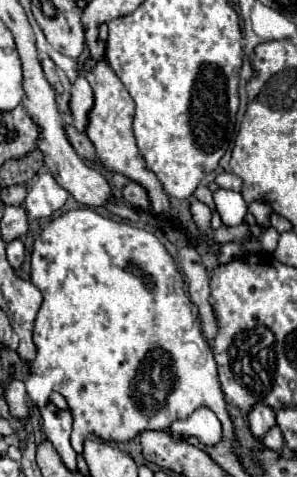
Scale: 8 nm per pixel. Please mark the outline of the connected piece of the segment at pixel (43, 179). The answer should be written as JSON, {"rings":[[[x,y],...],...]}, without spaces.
{"rings":[[[41,171],[33,179],[23,207],[31,219],[43,219],[51,217],[67,201],[67,197],[69,193],[55,181],[55,177],[49,171]]]}

